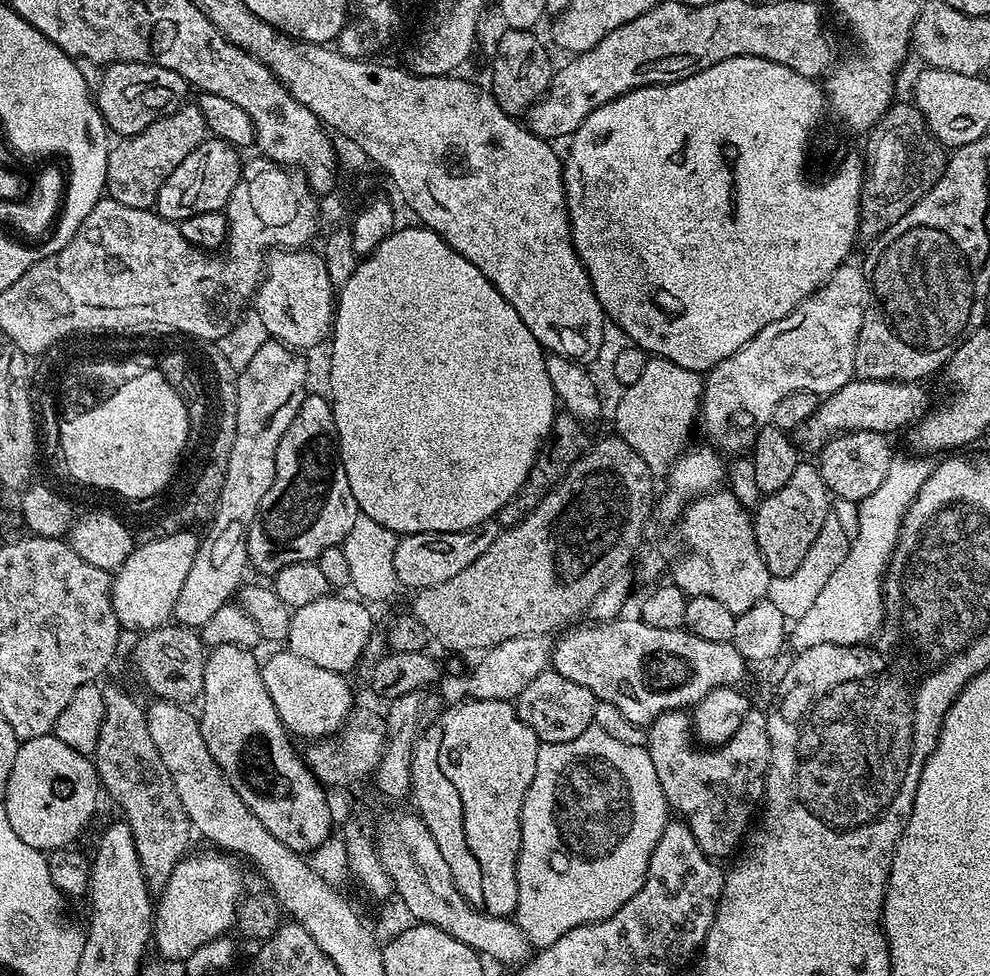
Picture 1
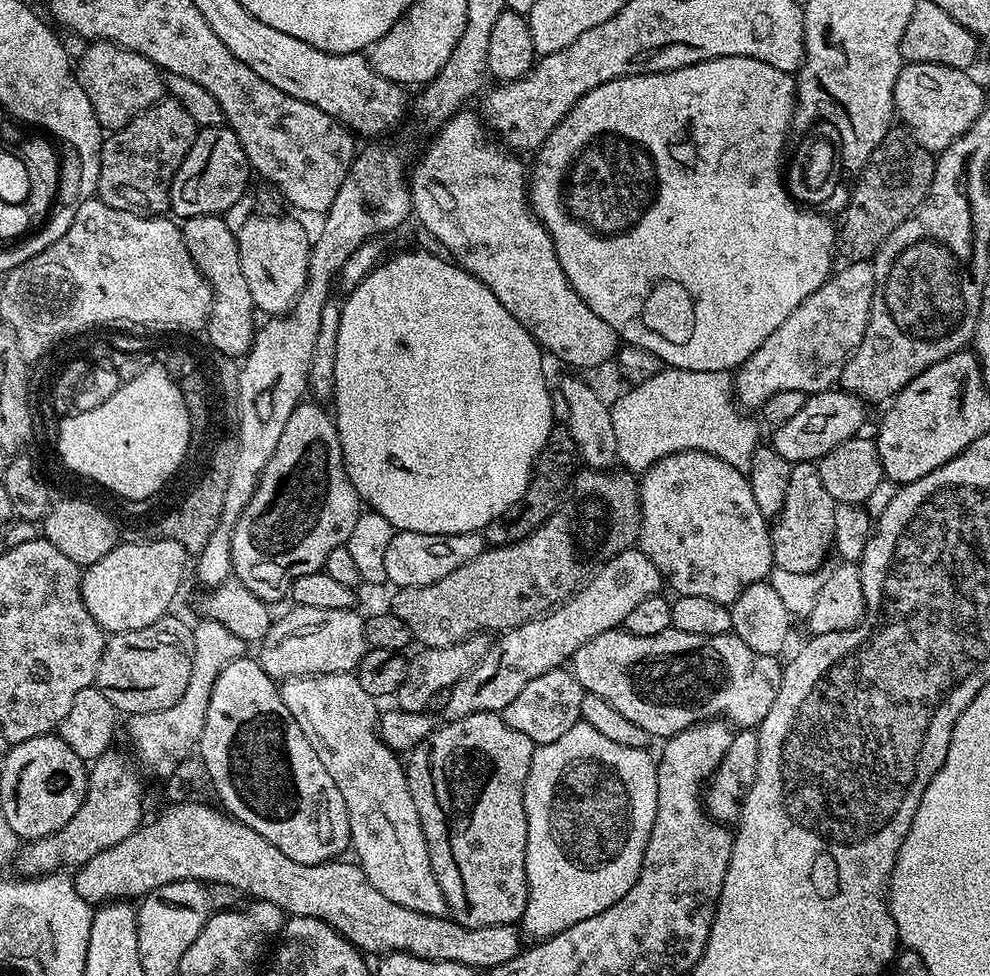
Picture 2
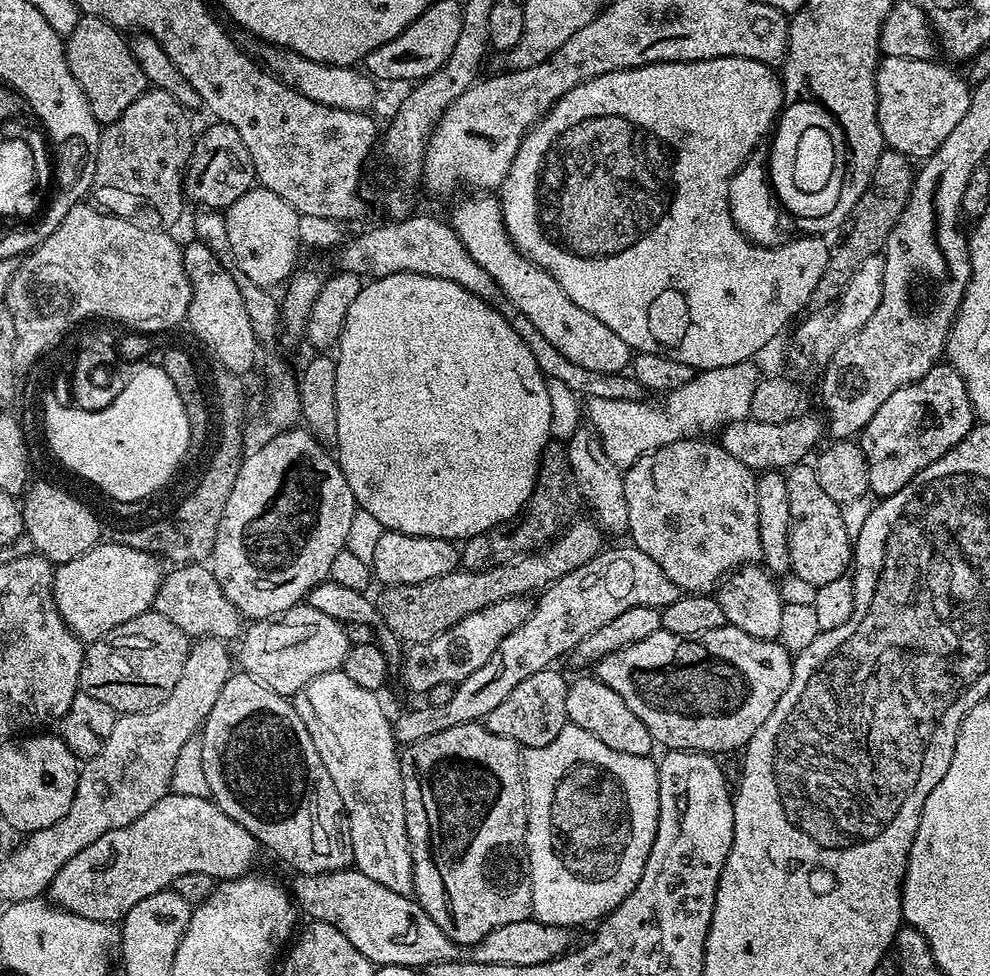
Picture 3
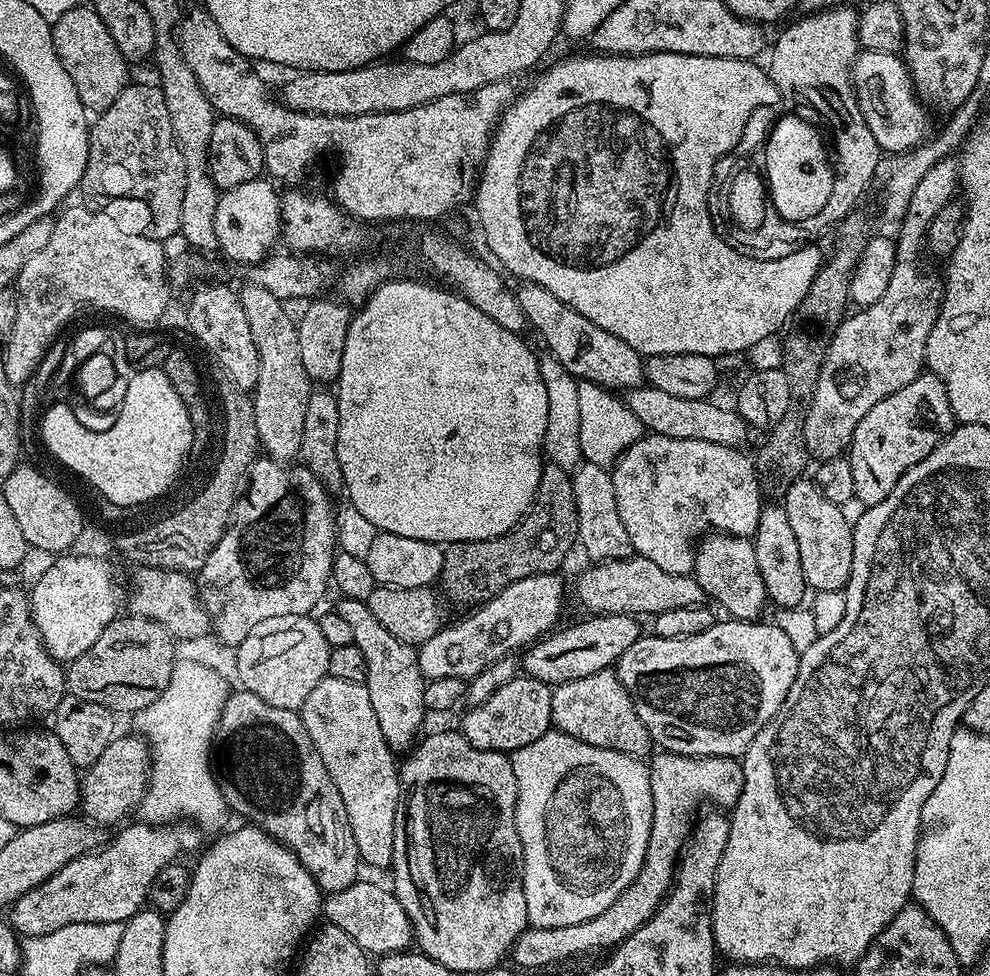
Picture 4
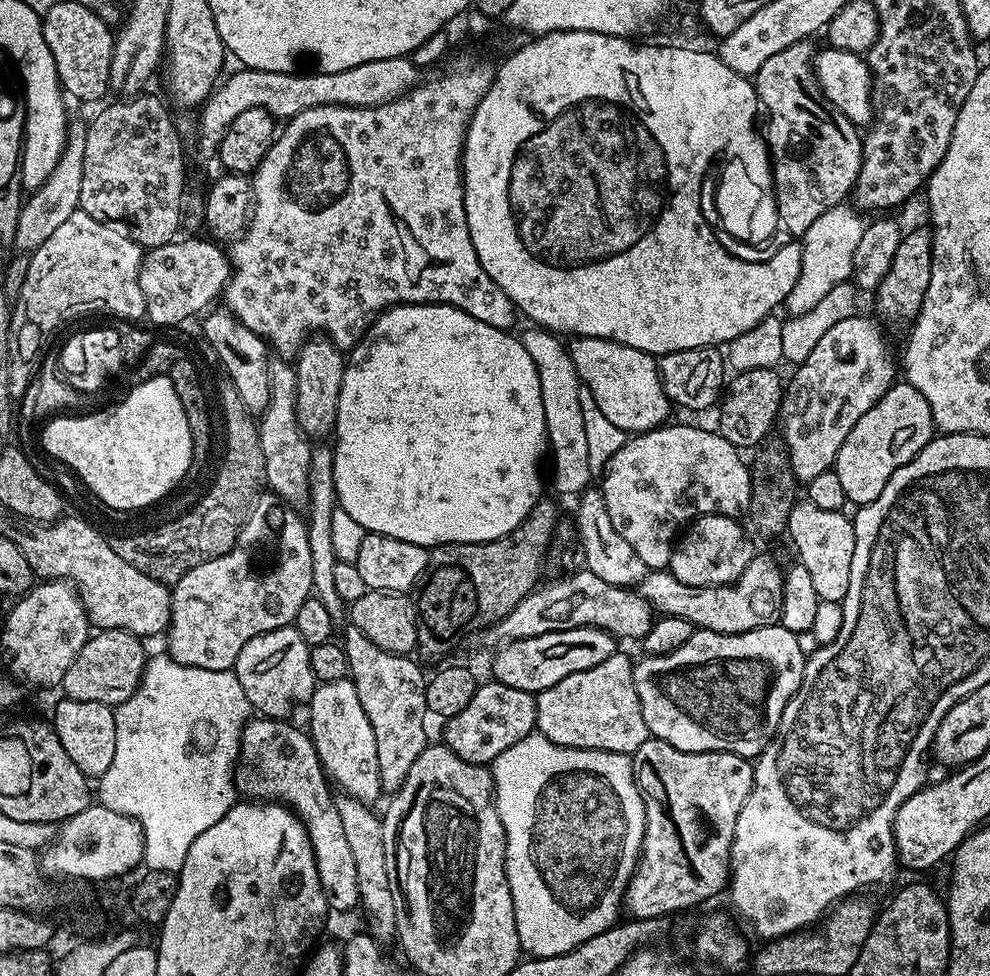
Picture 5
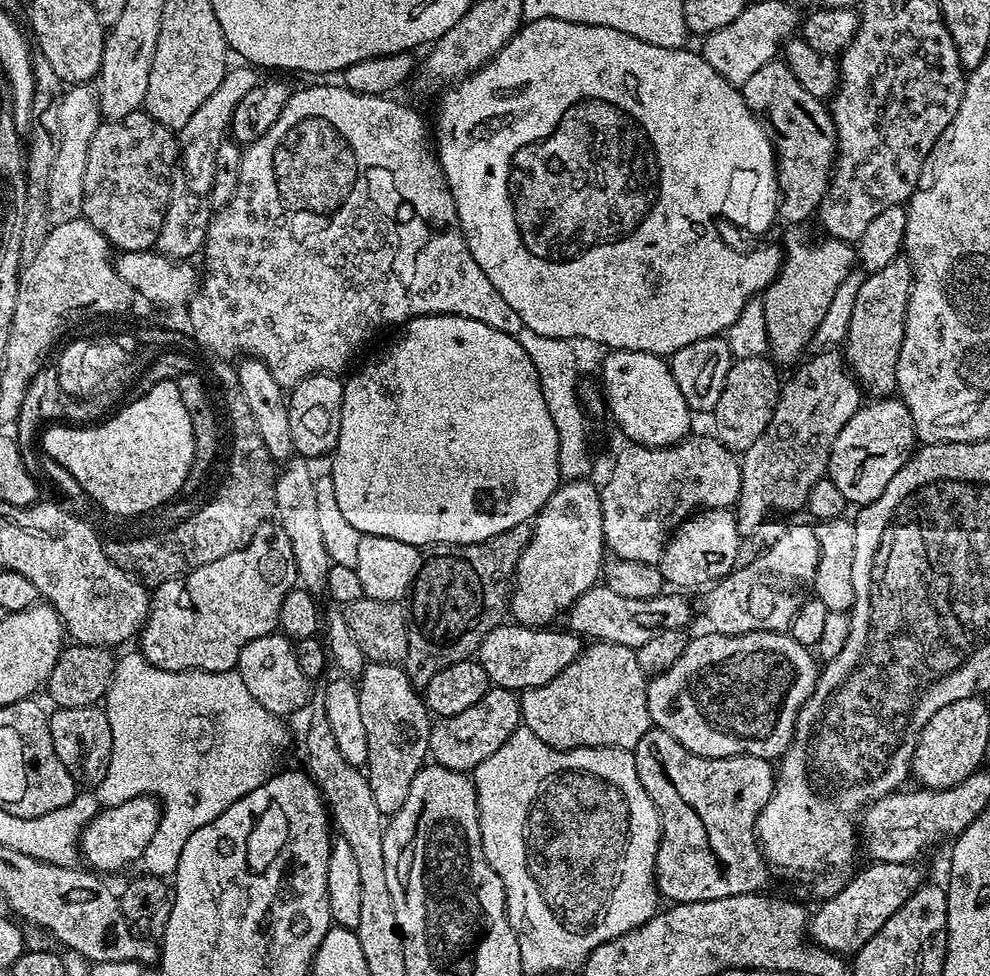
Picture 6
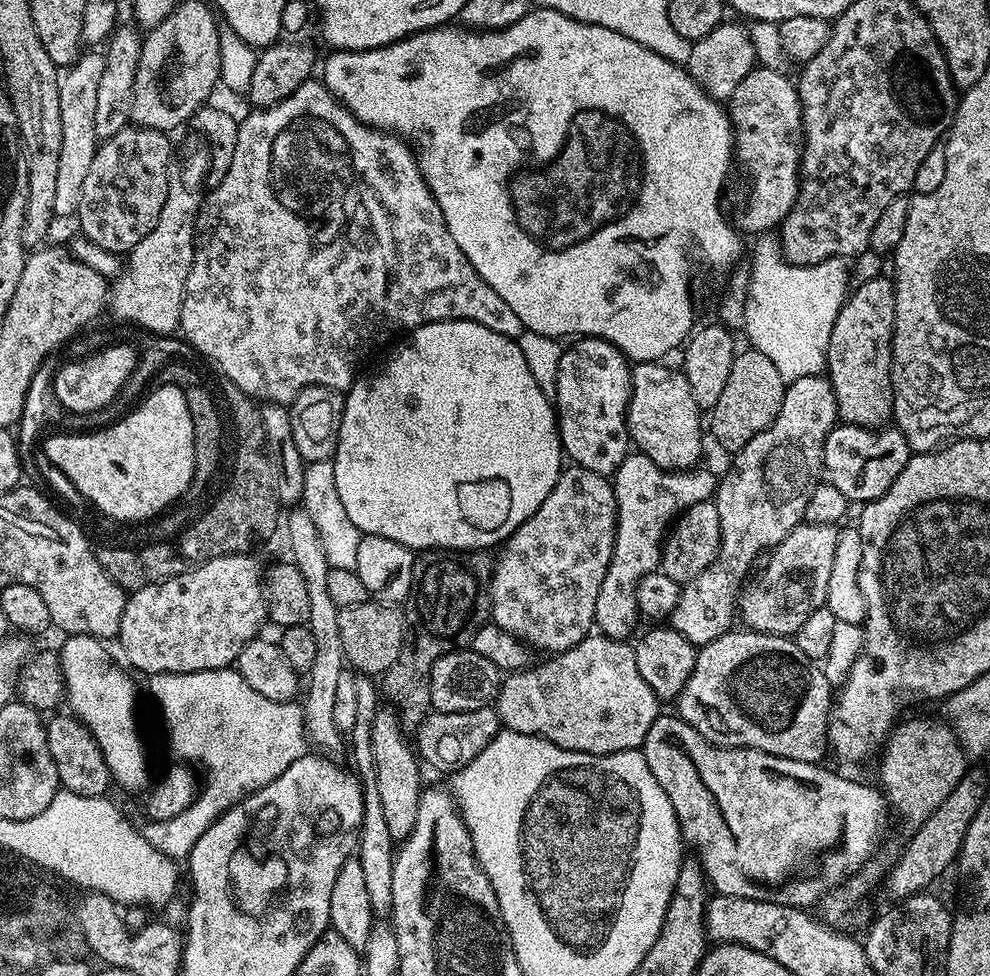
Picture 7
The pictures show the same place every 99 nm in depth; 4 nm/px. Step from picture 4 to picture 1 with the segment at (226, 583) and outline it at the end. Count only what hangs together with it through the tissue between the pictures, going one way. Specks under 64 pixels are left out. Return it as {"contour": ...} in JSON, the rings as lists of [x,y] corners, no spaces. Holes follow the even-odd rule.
{"contour":[[[305,395],[298,414],[294,414],[294,422],[290,422],[290,430],[286,430],[286,434],[282,434],[282,442],[278,442],[274,482],[270,490],[266,490],[266,498],[262,498],[258,514],[248,531],[249,565],[265,572],[268,578],[275,577],[278,570],[291,564],[307,560],[315,562],[322,550],[343,545],[346,534],[350,534],[350,526],[354,526],[354,518],[361,515],[358,502],[354,502],[350,482],[346,482],[340,450],[336,447],[336,427],[329,397],[312,395]]]}

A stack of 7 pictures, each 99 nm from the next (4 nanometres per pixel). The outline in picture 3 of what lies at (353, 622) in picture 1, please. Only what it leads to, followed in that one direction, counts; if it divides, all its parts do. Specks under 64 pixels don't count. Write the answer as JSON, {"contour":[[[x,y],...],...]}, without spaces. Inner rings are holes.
{"contour":[[[307,602],[297,604],[282,616],[249,623],[239,644],[239,667],[262,682],[262,686],[289,698],[295,697],[306,682],[314,682],[318,674],[343,669],[350,647],[347,627],[336,617],[314,610]]]}

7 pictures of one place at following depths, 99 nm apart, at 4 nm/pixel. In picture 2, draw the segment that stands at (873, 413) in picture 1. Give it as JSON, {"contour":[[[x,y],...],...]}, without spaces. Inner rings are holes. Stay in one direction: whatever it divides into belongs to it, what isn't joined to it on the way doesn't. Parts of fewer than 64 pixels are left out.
{"contour":[[[829,390],[826,392],[813,392],[805,399],[802,410],[794,414],[794,418],[775,425],[771,429],[772,440],[770,447],[778,450],[782,458],[793,464],[811,464],[819,462],[834,446],[852,439],[861,431],[868,412],[865,401],[852,392],[843,390]]]}

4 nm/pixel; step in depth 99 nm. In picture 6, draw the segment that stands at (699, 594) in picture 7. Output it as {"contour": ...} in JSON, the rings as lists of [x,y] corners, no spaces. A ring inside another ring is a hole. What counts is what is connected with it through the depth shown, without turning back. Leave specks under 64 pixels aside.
{"contour":[[[829,350],[809,356],[808,361],[805,359],[799,365],[801,368],[793,374],[792,380],[783,381],[770,426],[766,426],[754,446],[742,453],[740,496],[734,505],[736,525],[742,534],[752,532],[756,526],[769,519],[773,515],[772,508],[776,512],[796,512],[807,505],[810,486],[825,479],[828,455],[834,438],[838,438],[838,430],[842,430],[842,426],[846,426],[846,422],[850,422],[850,418],[854,418],[862,406],[862,389],[839,351]],[[597,586],[586,590],[582,598],[578,598],[566,613],[567,631],[575,632],[581,638],[592,642],[605,640],[618,646],[640,648],[654,634],[662,630],[675,628],[687,629],[692,620],[692,608],[688,605],[687,595],[661,594],[654,598],[625,598],[623,594],[614,594],[614,590]]]}

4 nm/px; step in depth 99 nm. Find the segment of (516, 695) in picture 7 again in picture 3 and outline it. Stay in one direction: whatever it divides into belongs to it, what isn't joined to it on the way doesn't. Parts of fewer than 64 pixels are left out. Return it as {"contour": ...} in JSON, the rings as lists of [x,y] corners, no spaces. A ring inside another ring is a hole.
{"contour":[[[588,674],[581,680],[573,679],[569,683],[566,714],[568,723],[582,726],[582,730],[590,730],[590,734],[594,734],[598,742],[606,742],[610,750],[618,750],[621,754],[638,754],[647,757],[653,755],[654,741],[650,730],[646,730],[642,718],[635,716],[630,706],[626,706],[626,702],[622,702],[622,698],[618,698],[618,694],[614,694],[614,690],[606,686],[606,682],[597,680],[595,675]]]}

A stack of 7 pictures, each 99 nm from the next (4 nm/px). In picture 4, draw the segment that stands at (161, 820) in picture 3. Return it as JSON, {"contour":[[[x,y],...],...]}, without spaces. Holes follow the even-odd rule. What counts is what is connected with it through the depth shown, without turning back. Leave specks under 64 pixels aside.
{"contour":[[[172,822],[167,826],[139,823],[122,829],[105,848],[100,846],[80,856],[46,878],[46,882],[22,894],[10,906],[12,928],[27,938],[45,936],[71,924],[124,924],[131,920],[134,913],[145,907],[148,887],[158,870],[183,857],[183,852],[195,853],[201,847],[202,835],[192,822]]]}

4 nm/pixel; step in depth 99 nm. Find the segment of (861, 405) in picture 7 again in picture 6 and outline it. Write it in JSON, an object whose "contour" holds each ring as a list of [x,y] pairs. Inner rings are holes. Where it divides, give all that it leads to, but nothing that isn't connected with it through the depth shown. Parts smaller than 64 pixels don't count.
{"contour":[[[897,258],[890,266],[882,266],[882,270],[867,273],[859,287],[849,330],[842,343],[842,355],[865,397],[888,398],[896,392],[898,354],[902,350],[911,289],[912,265],[904,258]]]}

